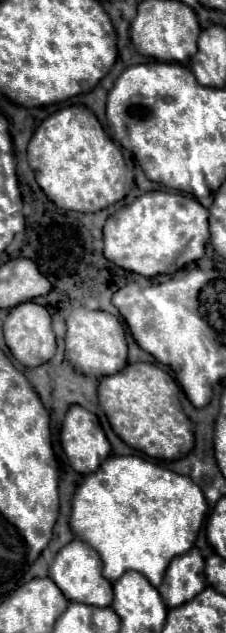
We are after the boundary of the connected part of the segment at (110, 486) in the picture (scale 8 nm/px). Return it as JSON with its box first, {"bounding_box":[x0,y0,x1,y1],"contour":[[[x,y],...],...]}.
{"bounding_box":[71,456,207,586],"contour":[[[109,456],[95,474],[85,476],[71,502],[71,530],[87,542],[103,560],[103,576],[109,582],[121,578],[127,570],[143,574],[153,586],[163,580],[167,562],[193,548],[197,532],[207,514],[207,502],[201,488],[185,476],[177,476],[141,456]]]}

